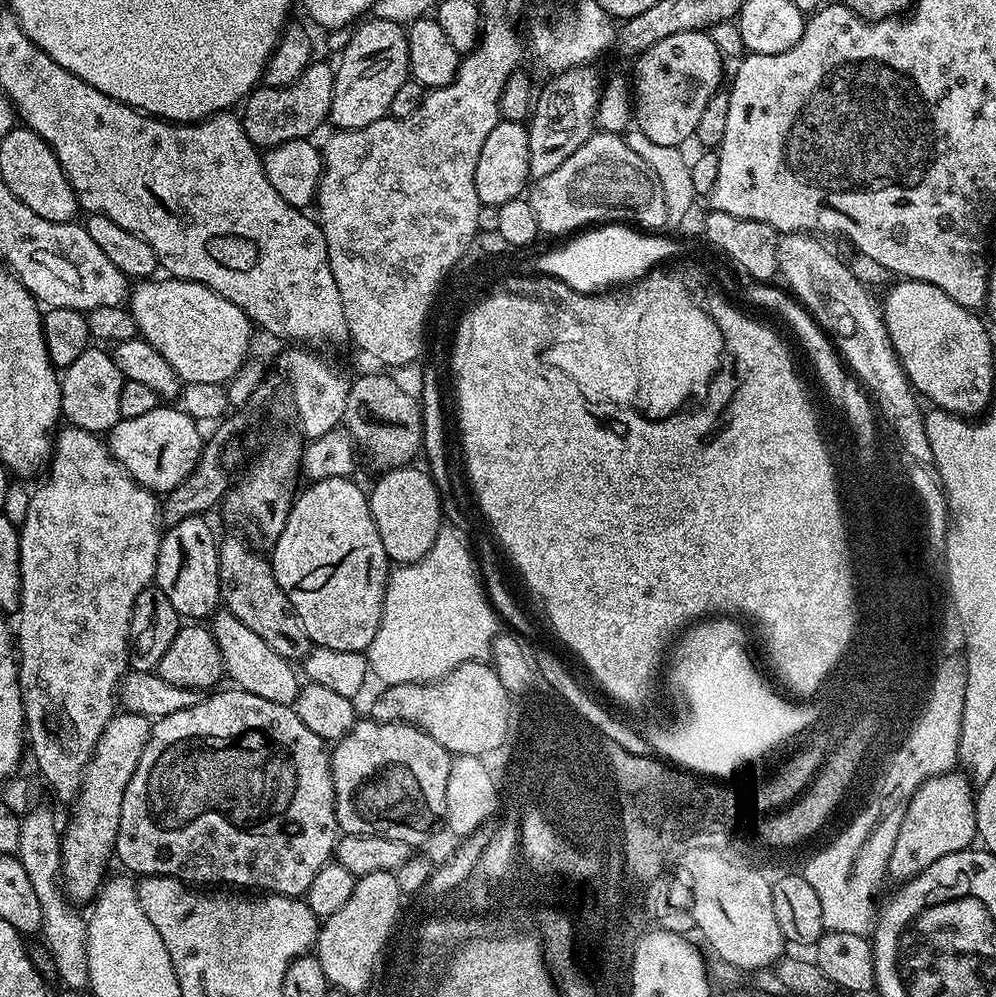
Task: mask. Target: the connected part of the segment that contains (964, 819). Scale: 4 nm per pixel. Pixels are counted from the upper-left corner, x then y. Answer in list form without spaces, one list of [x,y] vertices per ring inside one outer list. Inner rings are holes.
[[[960,770],[943,772],[941,776],[922,782],[920,789],[908,799],[898,838],[888,859],[886,872],[889,877],[900,880],[896,882],[907,882],[926,870],[926,866],[938,862],[938,858],[973,847],[978,833],[976,797],[971,786],[969,777]]]

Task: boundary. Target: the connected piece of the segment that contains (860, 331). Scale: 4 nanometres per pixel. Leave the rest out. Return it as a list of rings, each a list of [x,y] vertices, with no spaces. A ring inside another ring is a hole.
[[[786,232],[777,239],[776,271],[780,276],[784,275],[787,291],[831,337],[840,359],[858,381],[874,372],[903,374],[904,367],[896,359],[884,317],[868,293],[871,292],[869,285],[854,278],[851,267],[816,239],[820,238],[803,232]]]

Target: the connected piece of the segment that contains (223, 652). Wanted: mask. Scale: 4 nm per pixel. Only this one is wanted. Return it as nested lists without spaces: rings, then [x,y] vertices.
[[[227,610],[217,611],[211,617],[210,627],[220,647],[220,658],[224,661],[227,679],[232,679],[231,683],[235,687],[250,694],[258,694],[258,698],[266,698],[270,702],[295,705],[302,680],[300,676],[300,680],[296,677],[298,668],[293,661],[282,658],[282,654],[274,654],[274,650],[270,650],[270,646],[266,646],[266,642],[262,642],[254,630],[250,630],[250,626],[238,622],[238,618],[234,618],[234,614]]]

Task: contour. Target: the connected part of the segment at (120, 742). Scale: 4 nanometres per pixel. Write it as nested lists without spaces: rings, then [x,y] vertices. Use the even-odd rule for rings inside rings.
[[[117,711],[112,720],[102,730],[102,738],[98,738],[98,746],[82,774],[80,792],[76,799],[71,801],[72,817],[68,820],[68,829],[65,827],[60,842],[60,875],[64,895],[77,905],[84,906],[97,899],[98,893],[106,879],[104,867],[108,859],[113,859],[118,838],[118,822],[122,818],[122,798],[126,786],[130,786],[130,778],[142,758],[142,750],[146,750],[146,742],[152,733],[153,721],[146,716],[139,716],[133,712]]]

